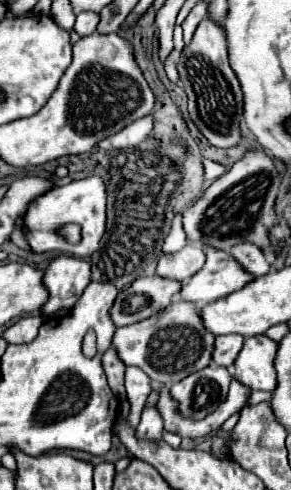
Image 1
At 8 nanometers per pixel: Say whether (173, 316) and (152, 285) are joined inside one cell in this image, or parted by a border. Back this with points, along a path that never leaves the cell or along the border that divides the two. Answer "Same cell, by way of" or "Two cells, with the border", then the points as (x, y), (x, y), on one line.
Two cells, with the border (117, 327), (130, 326), (131, 324), (151, 318), (152, 315), (167, 309), (167, 306), (170, 306), (174, 299), (178, 299)

